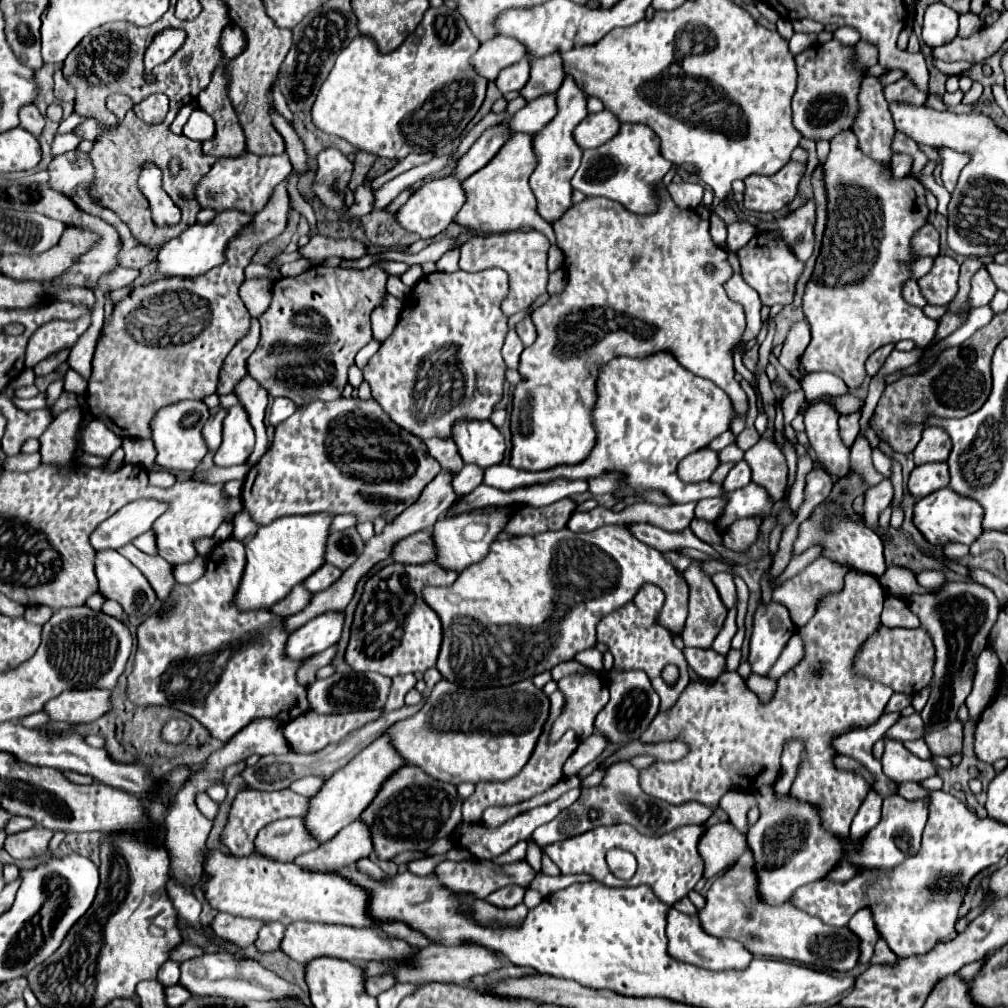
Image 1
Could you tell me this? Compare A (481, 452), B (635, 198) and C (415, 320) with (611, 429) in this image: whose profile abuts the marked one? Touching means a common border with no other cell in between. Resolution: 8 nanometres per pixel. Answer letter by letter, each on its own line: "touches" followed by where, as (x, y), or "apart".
A: touches (492, 465)
B: apart
C: apart

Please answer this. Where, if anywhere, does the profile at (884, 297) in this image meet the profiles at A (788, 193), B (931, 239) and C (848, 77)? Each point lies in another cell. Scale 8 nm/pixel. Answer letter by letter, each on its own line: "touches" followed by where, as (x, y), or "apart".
A: apart
B: touches (913, 235)
C: touches (839, 131)

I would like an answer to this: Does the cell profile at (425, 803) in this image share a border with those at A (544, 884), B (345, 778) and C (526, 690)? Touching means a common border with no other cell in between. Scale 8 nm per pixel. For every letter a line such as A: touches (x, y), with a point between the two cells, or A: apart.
A: apart
B: touches (380, 788)
C: touches (429, 775)

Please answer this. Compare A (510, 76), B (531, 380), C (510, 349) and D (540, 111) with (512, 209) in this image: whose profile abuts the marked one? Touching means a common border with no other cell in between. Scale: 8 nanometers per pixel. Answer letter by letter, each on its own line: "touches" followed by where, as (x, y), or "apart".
A: apart
B: touches (554, 234)
C: apart
D: touches (522, 133)

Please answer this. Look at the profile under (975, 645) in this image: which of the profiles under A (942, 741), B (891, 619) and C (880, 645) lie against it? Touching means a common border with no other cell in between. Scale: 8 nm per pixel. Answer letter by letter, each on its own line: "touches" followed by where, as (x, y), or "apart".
A: touches (942, 728)
B: touches (913, 613)
C: touches (934, 650)

